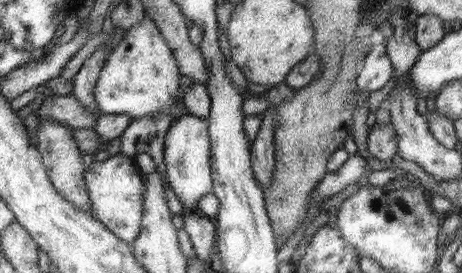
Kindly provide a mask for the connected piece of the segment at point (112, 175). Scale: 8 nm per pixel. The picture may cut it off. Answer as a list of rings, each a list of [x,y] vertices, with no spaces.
[[[118,153],[106,161],[94,161],[86,169],[84,181],[91,198],[95,218],[114,235],[131,245],[141,234],[143,204],[145,203],[145,177],[134,159]]]

